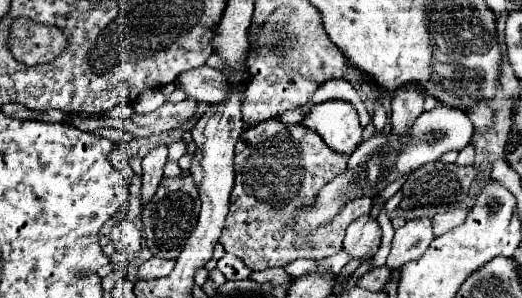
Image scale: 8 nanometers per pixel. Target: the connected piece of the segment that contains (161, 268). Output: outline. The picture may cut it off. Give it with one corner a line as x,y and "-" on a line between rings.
150,257
144,265
140,265
138,269
138,277
140,279
156,279
156,277
164,277
174,269
176,261
174,259
158,259
158,257

